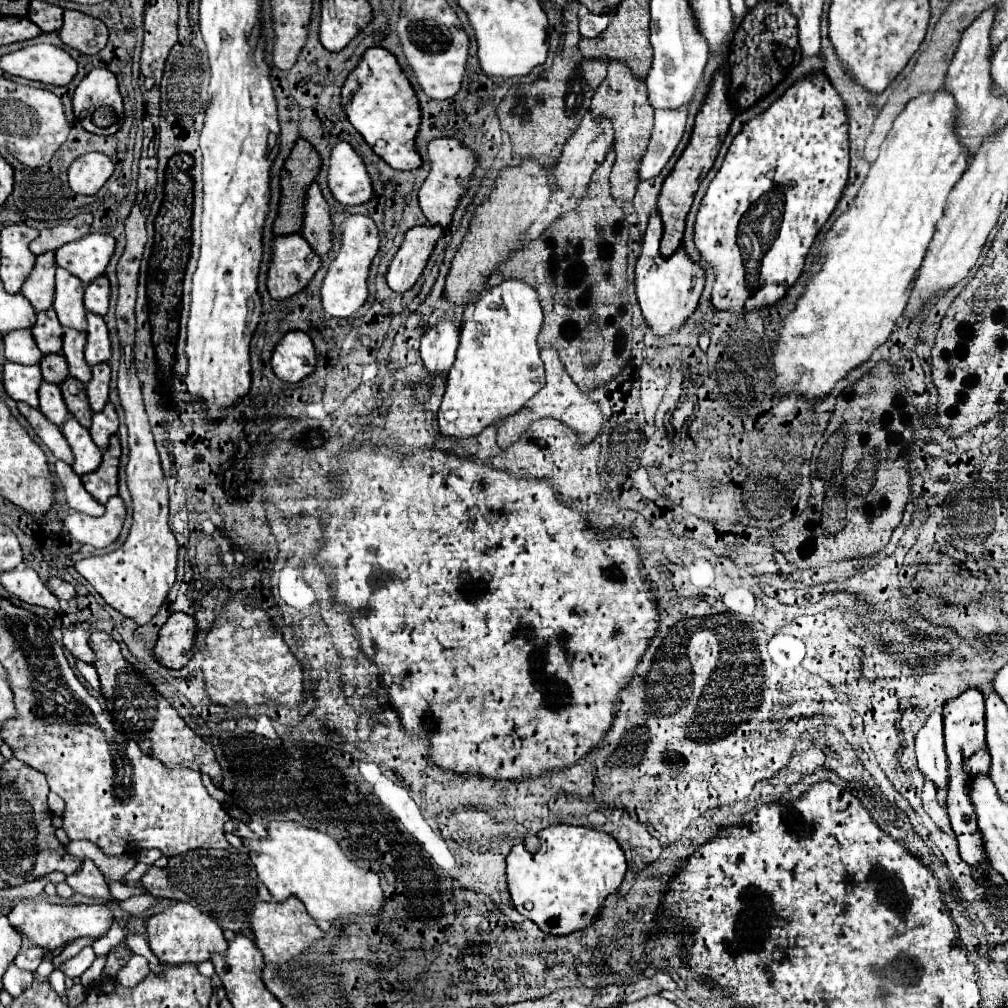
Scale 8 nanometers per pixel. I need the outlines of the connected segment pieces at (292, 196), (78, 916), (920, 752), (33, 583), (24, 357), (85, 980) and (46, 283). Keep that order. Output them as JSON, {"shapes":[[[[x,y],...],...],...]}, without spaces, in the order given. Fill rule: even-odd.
{"shapes":[[[[299,140],[281,172],[281,204],[273,232],[277,236],[299,234],[303,226],[303,202],[307,188],[321,170],[319,152],[305,140]]],[[[21,900],[15,904],[15,908],[9,914],[9,922],[23,934],[27,936],[35,946],[55,950],[67,940],[83,938],[89,936],[100,938],[104,936],[113,923],[113,914],[105,904],[91,904],[91,906],[59,906],[43,900]]],[[[941,708],[931,712],[927,724],[919,730],[915,738],[917,764],[921,774],[935,784],[937,790],[947,790],[949,772],[947,772],[947,754],[943,746],[943,714]]],[[[17,566],[15,570],[1,572],[1,584],[11,596],[15,596],[27,604],[43,606],[43,608],[49,608],[55,612],[61,610],[59,600],[47,590],[47,586],[41,582],[37,572],[27,566]]],[[[13,330],[5,336],[5,358],[17,364],[39,364],[43,352],[39,352],[31,330]]],[[[107,956],[96,957],[93,964],[80,976],[80,982],[84,987],[89,988],[101,982],[101,975],[106,961]]],[[[45,252],[37,256],[31,276],[25,280],[21,294],[31,302],[31,306],[41,312],[53,306],[55,298],[55,254]]]]}

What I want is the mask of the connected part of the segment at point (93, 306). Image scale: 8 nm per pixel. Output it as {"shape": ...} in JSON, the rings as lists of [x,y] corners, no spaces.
{"shape":[[[99,276],[85,288],[85,308],[105,316],[109,308],[109,280],[107,276]]]}

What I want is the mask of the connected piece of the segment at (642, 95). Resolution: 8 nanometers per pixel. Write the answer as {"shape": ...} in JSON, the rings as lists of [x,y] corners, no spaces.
{"shape":[[[611,62],[607,72],[609,72],[607,78],[601,82],[601,86],[593,94],[591,114],[595,116],[595,120],[609,118],[613,124],[613,130],[615,130],[613,150],[617,158],[611,172],[611,196],[617,202],[631,202],[639,184],[639,160],[647,150],[651,128],[653,128],[653,108],[647,100],[645,80],[635,78],[625,64]]]}

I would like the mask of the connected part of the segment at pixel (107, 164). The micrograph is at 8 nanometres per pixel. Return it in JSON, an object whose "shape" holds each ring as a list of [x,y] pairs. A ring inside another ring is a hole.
{"shape":[[[99,152],[85,154],[77,158],[69,168],[69,186],[77,194],[97,194],[103,184],[111,178],[115,164]]]}

